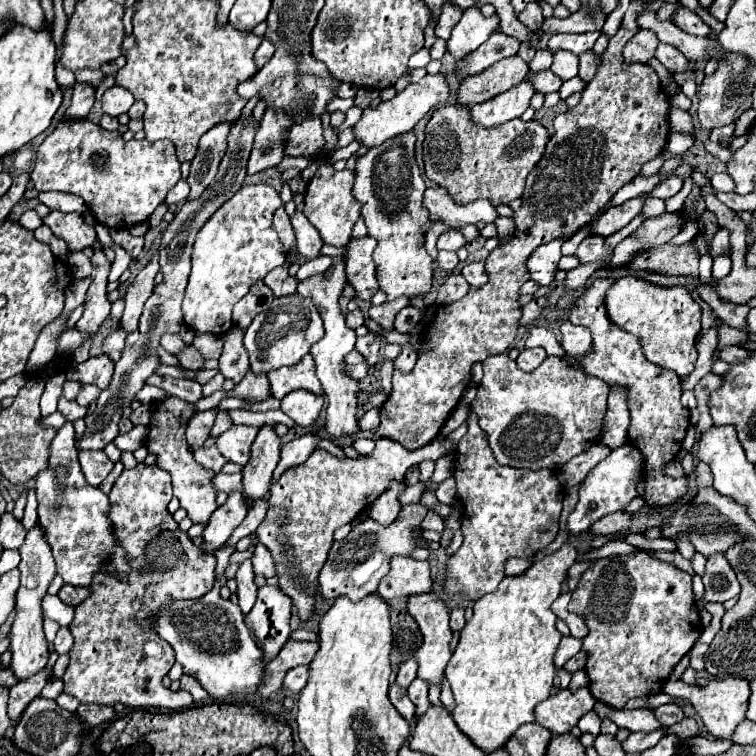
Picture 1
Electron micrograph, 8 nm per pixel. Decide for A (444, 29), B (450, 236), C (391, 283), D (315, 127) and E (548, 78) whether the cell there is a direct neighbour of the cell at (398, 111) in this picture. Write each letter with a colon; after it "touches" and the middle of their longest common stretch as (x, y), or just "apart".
A: apart
B: apart
C: touches (390, 138)
D: apart
E: apart

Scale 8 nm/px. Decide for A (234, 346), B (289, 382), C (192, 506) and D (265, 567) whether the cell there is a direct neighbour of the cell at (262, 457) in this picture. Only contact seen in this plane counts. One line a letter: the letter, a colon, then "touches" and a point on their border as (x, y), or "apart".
A: apart
B: apart
C: apart
D: apart

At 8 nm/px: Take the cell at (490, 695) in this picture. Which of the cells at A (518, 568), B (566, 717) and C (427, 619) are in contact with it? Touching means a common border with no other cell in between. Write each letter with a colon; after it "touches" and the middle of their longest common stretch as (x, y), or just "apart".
A: touches (522, 573)
B: touches (538, 703)
C: touches (446, 665)

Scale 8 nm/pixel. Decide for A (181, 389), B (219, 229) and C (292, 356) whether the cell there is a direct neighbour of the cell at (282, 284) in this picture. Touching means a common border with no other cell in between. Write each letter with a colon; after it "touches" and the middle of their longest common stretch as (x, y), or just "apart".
A: apart
B: touches (273, 269)
C: touches (285, 295)

